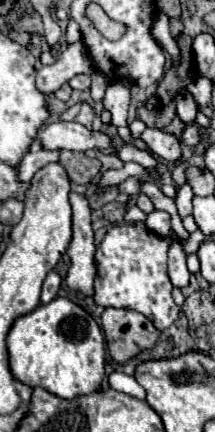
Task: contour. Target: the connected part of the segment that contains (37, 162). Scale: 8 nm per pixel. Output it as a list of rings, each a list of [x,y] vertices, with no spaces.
[[[38,151],[38,153],[26,153],[20,167],[18,167],[18,177],[20,181],[30,181],[34,177],[34,173],[38,173],[44,165],[54,163],[58,159],[60,151]]]

